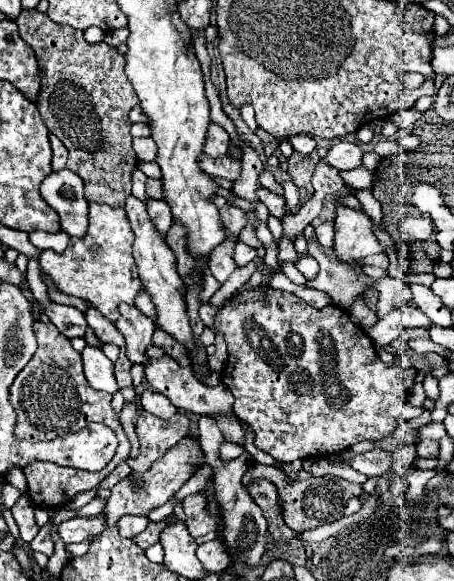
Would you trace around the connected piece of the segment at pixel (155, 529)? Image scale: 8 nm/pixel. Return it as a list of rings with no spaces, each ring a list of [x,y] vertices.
[[[165,517],[165,519],[159,521],[159,523],[149,523],[143,533],[139,533],[139,535],[133,537],[133,541],[135,541],[141,549],[147,549],[147,547],[151,547],[153,543],[159,541],[159,535],[163,533],[163,529],[165,529],[169,523],[171,523],[169,517]]]

